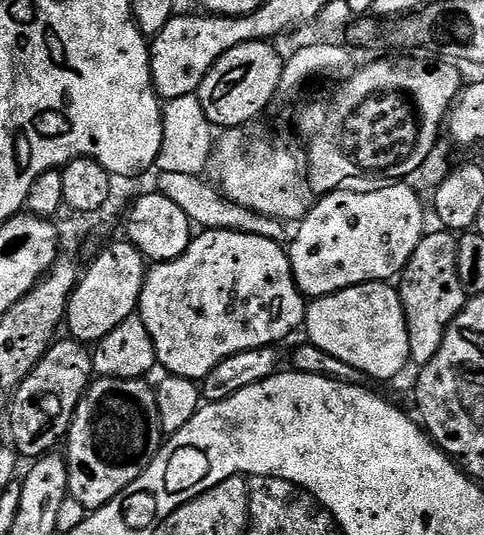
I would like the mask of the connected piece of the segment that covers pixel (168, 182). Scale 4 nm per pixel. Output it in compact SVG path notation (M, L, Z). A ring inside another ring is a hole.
M159 172L158 181L155 185L157 192L160 192L168 199L174 200L187 217L192 221L193 226L200 229L238 230L239 233L262 235L263 238L274 239L276 242L286 245L291 242L292 231L285 223L276 218L266 217L252 209L244 208L228 200L219 191L217 186L213 187L204 182L201 176L179 174L178 172Z

